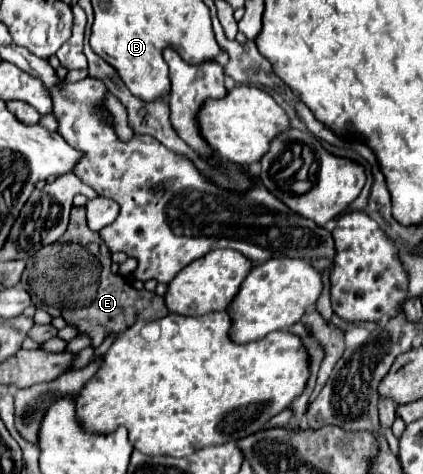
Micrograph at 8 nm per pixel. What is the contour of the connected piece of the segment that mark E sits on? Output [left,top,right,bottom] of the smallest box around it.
[22,207,168,347]

